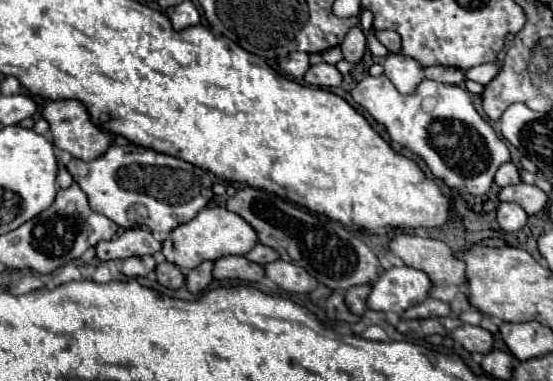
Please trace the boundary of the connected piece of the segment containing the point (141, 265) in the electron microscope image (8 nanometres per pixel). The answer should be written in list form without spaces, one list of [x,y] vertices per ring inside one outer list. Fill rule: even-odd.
[[[144,256],[144,258],[126,258],[122,262],[122,274],[124,276],[148,276],[154,270],[156,262],[152,256]]]

